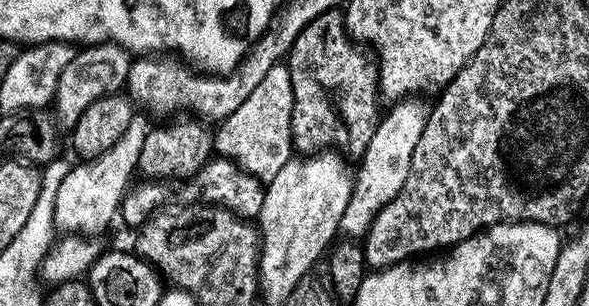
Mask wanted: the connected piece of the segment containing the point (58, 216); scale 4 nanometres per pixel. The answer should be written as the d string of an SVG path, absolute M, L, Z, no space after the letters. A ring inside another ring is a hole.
M134 113L123 136L119 136L119 140L115 140L115 144L111 144L111 148L107 148L103 156L70 165L67 176L63 176L63 184L59 184L59 192L55 192L53 225L58 231L65 230L61 232L66 235L97 236L100 230L108 228L109 221L119 214L121 199L127 187L134 181L139 152L143 152L143 140L147 140L147 132L151 128L148 120L150 121L144 113Z

